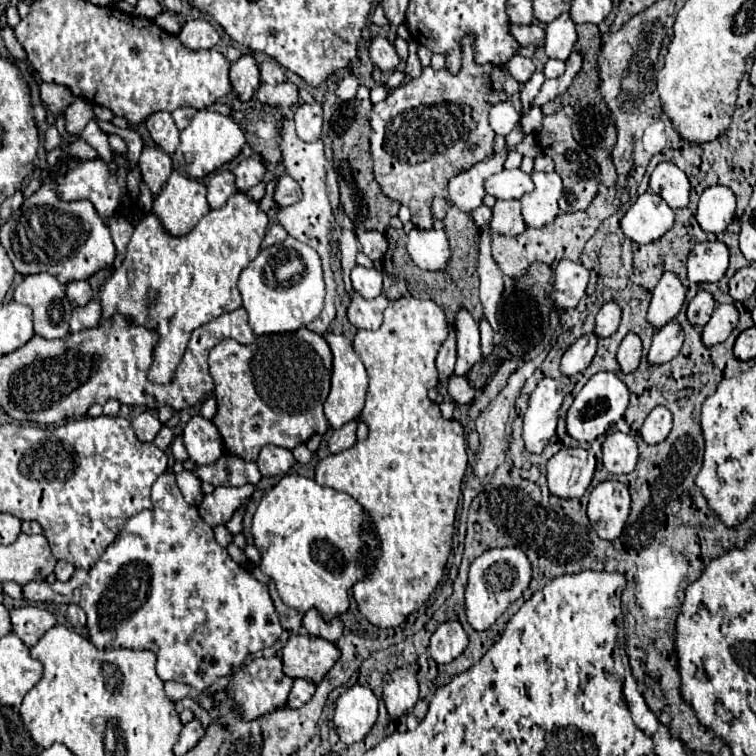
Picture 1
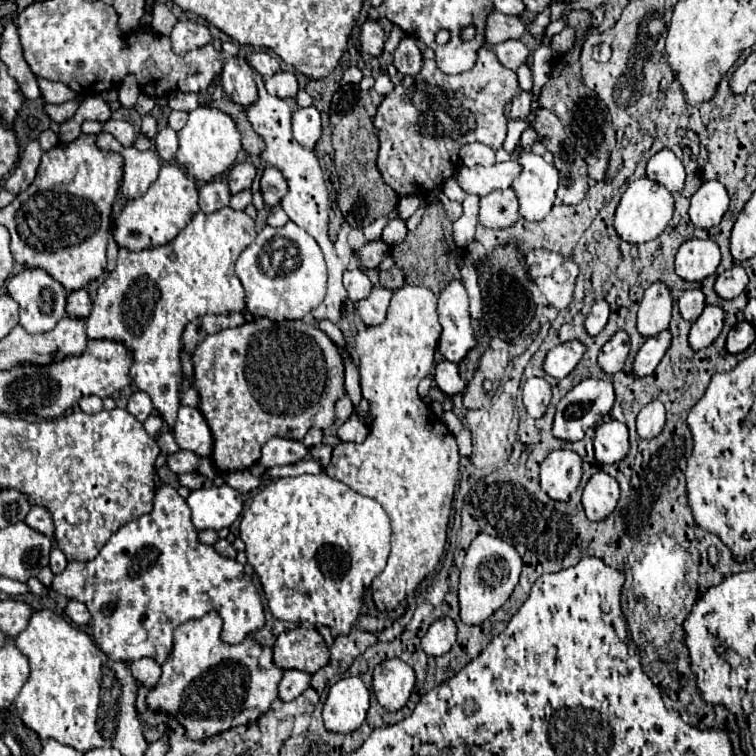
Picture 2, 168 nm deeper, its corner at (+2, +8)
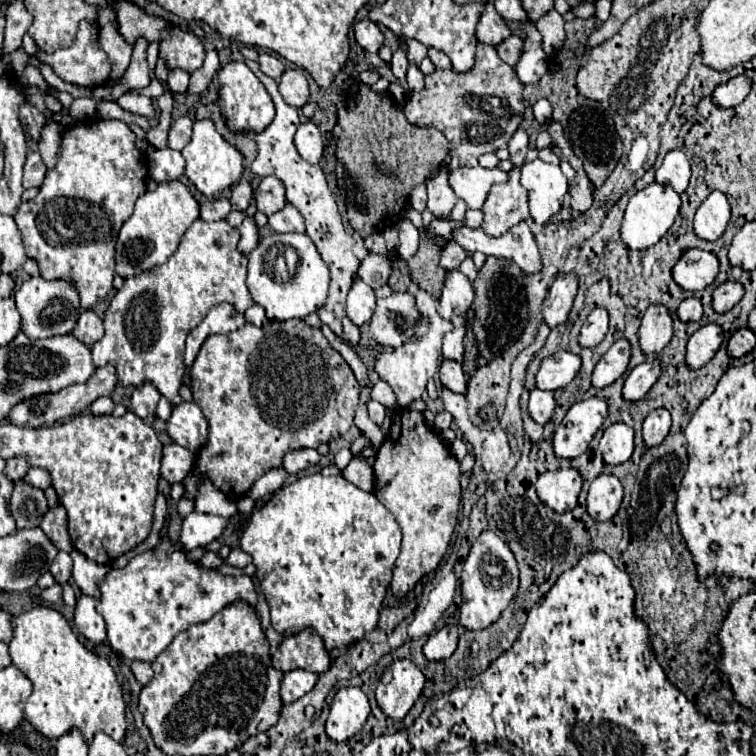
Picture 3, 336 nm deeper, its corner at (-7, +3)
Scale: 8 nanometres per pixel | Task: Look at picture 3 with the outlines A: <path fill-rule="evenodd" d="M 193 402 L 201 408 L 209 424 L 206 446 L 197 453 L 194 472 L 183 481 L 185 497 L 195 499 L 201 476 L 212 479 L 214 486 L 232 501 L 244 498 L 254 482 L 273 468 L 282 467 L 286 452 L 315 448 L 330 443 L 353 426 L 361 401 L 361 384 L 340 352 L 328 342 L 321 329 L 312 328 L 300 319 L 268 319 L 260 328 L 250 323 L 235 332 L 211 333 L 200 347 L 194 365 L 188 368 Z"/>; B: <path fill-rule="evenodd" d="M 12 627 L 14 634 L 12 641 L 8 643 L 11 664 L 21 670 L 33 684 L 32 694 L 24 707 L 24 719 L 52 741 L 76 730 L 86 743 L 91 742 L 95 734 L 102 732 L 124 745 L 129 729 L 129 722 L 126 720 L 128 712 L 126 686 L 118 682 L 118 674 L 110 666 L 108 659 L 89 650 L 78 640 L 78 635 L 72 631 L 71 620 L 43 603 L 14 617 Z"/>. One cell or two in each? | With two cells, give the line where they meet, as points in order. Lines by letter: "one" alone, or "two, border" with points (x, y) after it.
A: one
B: one

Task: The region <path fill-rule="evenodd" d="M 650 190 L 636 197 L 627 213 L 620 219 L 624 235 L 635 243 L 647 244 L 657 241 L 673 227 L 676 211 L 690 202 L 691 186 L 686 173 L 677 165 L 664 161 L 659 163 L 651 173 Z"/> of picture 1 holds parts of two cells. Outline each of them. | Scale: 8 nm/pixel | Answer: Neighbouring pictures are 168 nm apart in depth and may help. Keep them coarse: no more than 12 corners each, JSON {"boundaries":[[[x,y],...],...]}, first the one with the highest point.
{"boundaries":[[[664,161],[651,173],[650,190],[674,212],[690,202],[686,173]],[[651,190],[636,199],[620,227],[635,243],[657,241],[676,212]]]}

